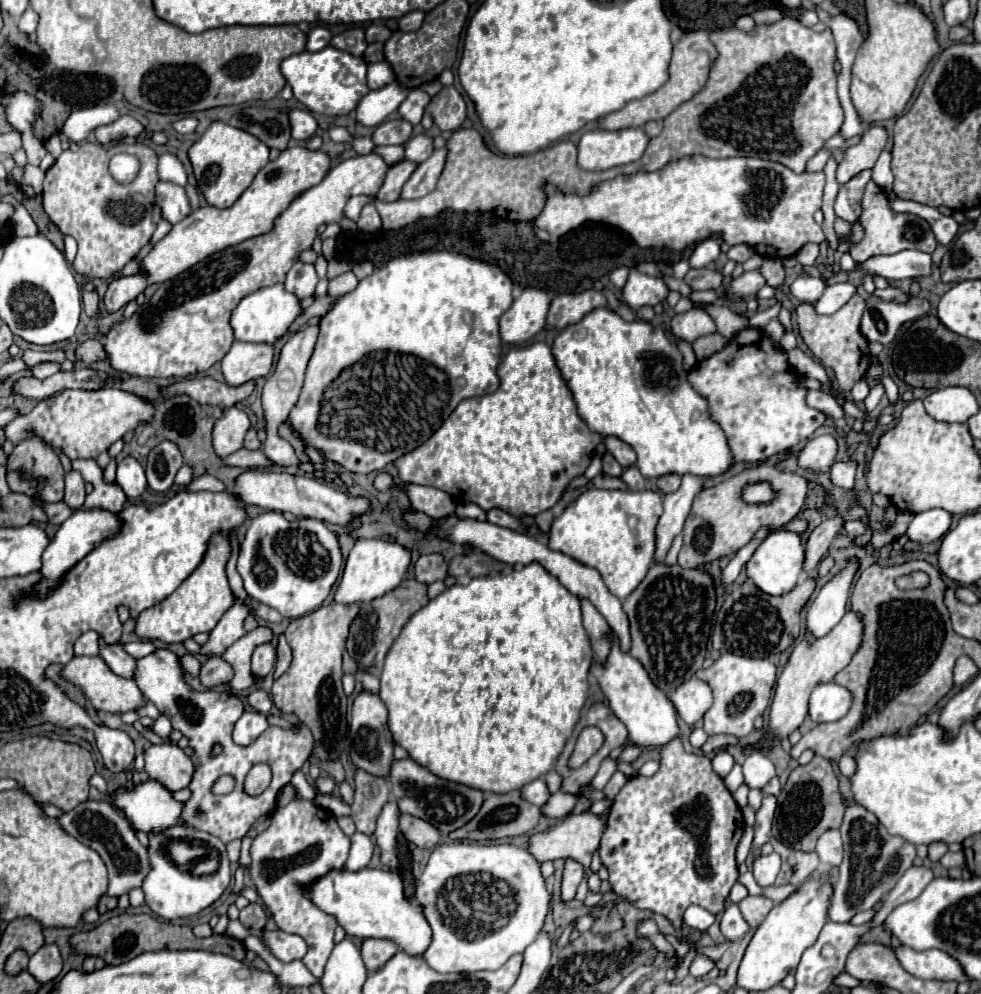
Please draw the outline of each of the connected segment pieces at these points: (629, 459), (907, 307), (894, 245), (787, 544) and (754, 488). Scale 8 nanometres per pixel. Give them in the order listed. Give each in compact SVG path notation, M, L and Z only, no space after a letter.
M608 436L608 438L604 440L604 444L606 444L606 450L608 450L624 468L628 468L628 466L632 466L632 464L636 462L636 452L632 450L632 446L628 446L626 442L622 442L620 438Z
M870 296L866 300L866 310L862 316L860 330L866 336L866 340L888 344L894 340L898 328L906 320L924 316L928 312L928 308L930 308L930 304L916 296L910 296L910 300L906 304L884 302L876 296Z
M868 182L866 190L864 190L864 198L862 198L862 214L856 220L862 228L864 228L864 238L854 246L850 246L850 256L854 258L856 266L866 262L872 256L882 256L882 254L896 254L902 250L924 250L928 254L934 252L934 248L938 246L932 228L926 220L912 216L912 214L894 214L888 208L888 198L886 194L874 184Z
M776 530L772 532L760 546L758 550L754 552L752 560L746 564L746 572L748 572L748 578L766 594L772 594L772 596L782 596L786 592L790 592L798 578L800 578L800 572L804 568L804 546L802 546L802 540L798 534L794 532L784 532L784 530Z
M760 482L760 484L752 484L752 486L744 488L744 500L746 500L748 504L770 502L774 496L776 496L776 494L774 494L772 486L770 486L770 484L764 484L764 482Z

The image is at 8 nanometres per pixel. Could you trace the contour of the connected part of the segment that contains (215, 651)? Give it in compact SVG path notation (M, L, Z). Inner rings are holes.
M236 600L236 604L220 618L216 628L210 632L208 642L200 646L200 654L222 656L226 652L226 648L230 648L238 638L242 638L246 634L242 624L248 614L250 614L248 606L244 606Z

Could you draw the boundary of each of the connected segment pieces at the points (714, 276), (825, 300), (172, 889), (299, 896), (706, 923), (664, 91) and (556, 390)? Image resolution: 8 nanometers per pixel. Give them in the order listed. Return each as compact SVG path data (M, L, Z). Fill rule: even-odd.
M690 268L688 274L684 276L684 282L692 286L692 290L720 290L724 276L718 270L710 268Z
M838 282L824 290L824 296L816 302L816 310L820 314L832 314L840 310L852 296L856 294L856 286L850 282Z
M174 824L170 828L166 828L160 834L148 832L148 860L150 860L150 872L142 882L142 890L144 890L144 902L146 906L158 914L164 920L174 920L174 918L186 918L186 916L194 916L200 910L208 908L212 902L216 902L222 892L226 890L228 882L230 882L230 862L226 856L226 846L212 834L196 830L192 826L186 824ZM168 838L174 840L184 840L184 842L192 842L192 840L202 840L208 846L214 846L220 852L220 868L210 874L210 876L192 876L190 872L182 872L178 866L174 866L166 854L166 844L170 842Z
M296 798L288 806L276 808L272 824L260 832L250 846L250 878L256 892L282 932L296 934L306 940L308 952L304 956L304 964L316 978L322 976L326 960L334 948L334 930L338 922L306 898L306 888L330 870L342 870L348 850L350 838L340 830L334 814L304 798Z
M692 904L684 912L684 924L694 930L708 930L714 924L714 916L708 910Z
M696 30L696 32L684 34L680 38L680 42L674 46L674 54L672 54L672 62L670 62L670 80L658 92L654 92L650 96L644 96L640 100L632 100L622 110L604 116L604 120L600 122L600 128L608 128L608 130L640 128L650 120L664 120L682 102L690 100L694 94L698 94L704 88L704 84L708 80L710 66L714 64L716 58L718 58L716 46L710 42L706 30Z
M544 342L510 348L498 366L498 376L500 388L496 392L462 400L424 444L400 456L394 466L402 482L434 486L454 496L456 502L472 502L482 510L500 508L512 516L536 516L550 510L566 484L586 472L592 452L600 444L600 434L592 432L578 416L572 392L554 362L550 346Z

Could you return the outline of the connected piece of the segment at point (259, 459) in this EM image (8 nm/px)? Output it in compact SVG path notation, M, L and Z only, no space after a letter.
M242 448L242 450L226 456L224 464L226 466L238 466L238 468L246 470L246 468L252 468L252 466L270 466L272 462L264 456L262 450L246 450L246 448Z

